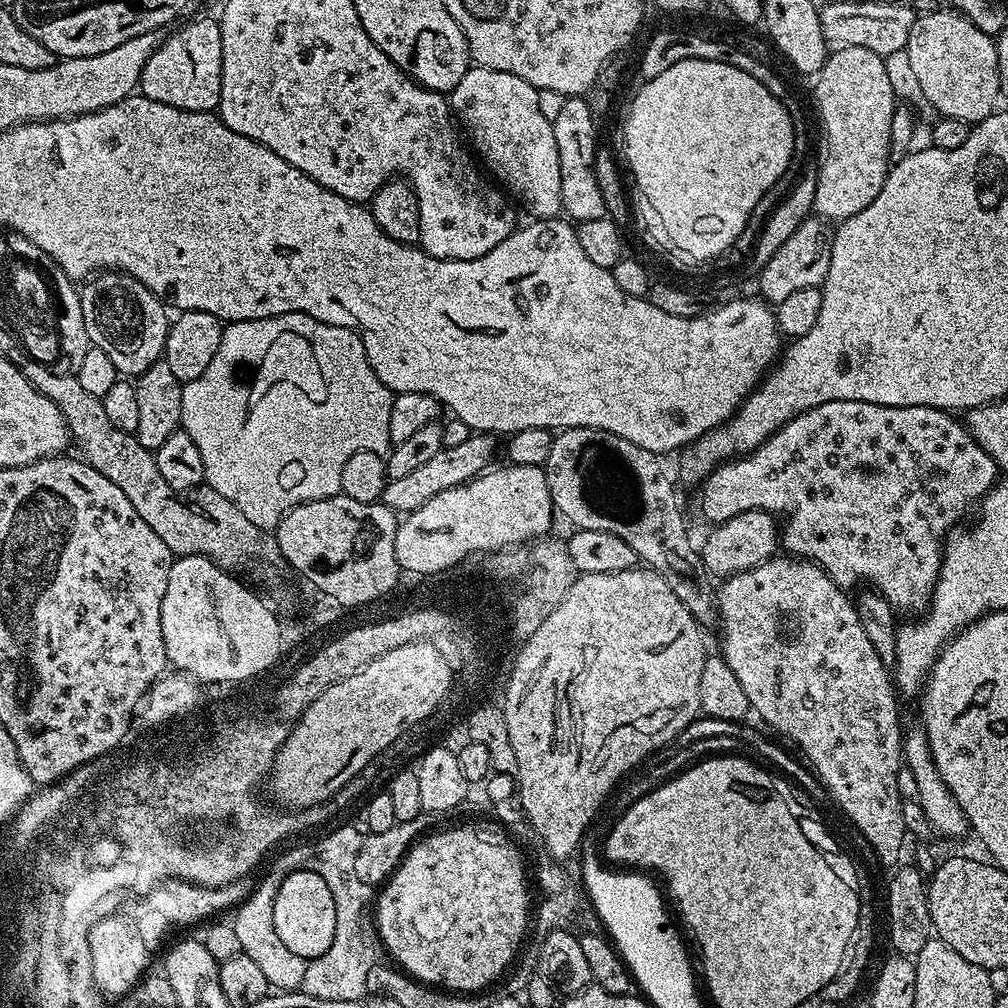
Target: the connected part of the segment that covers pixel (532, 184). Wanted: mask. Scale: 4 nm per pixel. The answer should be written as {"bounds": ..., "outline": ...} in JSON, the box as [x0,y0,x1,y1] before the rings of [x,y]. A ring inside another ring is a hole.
{"bounds":[450,66,562,220],"outline":[[[472,66],[469,67],[466,74],[462,74],[462,82],[458,82],[458,86],[454,86],[454,90],[450,94],[450,107],[453,117],[459,121],[462,128],[462,123],[464,123],[463,131],[466,136],[466,131],[468,131],[467,139],[470,144],[470,139],[472,139],[471,147],[474,149],[475,155],[482,161],[483,167],[513,197],[516,195],[524,203],[525,210],[530,214],[529,217],[550,220],[561,215],[562,166],[558,166],[558,142],[554,142],[552,122],[542,115],[542,109],[538,107],[538,89],[514,74]]]}

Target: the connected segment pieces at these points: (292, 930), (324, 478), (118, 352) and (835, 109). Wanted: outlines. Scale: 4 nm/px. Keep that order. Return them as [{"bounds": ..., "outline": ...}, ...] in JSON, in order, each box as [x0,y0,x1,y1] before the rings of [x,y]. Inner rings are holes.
[{"bounds":[271,870,335,961],"outline":[[[292,870],[283,877],[276,897],[271,897],[274,906],[274,930],[282,938],[282,946],[304,960],[311,961],[325,955],[334,940],[335,908],[333,895],[326,882],[313,870]]]},{"bounds":[180,312,394,530],"outline":[[[301,312],[282,314],[265,320],[234,320],[225,327],[222,342],[218,342],[218,350],[214,358],[210,358],[210,366],[206,366],[201,376],[194,378],[182,387],[182,418],[180,428],[190,438],[194,438],[194,446],[198,446],[198,454],[202,454],[204,479],[207,487],[218,490],[222,498],[230,498],[254,526],[265,530],[274,530],[280,524],[280,519],[297,504],[305,504],[311,500],[321,500],[331,496],[341,495],[342,466],[354,454],[373,452],[387,457],[393,447],[390,438],[390,410],[394,393],[374,374],[370,362],[366,358],[366,346],[358,332],[342,326],[330,326],[326,322],[318,322]]]},{"bounds":[79,271,170,378],"outline":[[[101,271],[93,275],[83,287],[79,289],[82,318],[86,318],[86,330],[92,340],[92,347],[109,356],[121,377],[139,378],[164,355],[170,323],[170,316],[164,313],[164,301],[127,272]]]},{"bounds":[812,46,898,222],"outline":[[[851,46],[832,52],[814,83],[816,108],[820,111],[820,124],[824,127],[824,157],[820,160],[820,173],[816,176],[816,193],[812,196],[812,204],[816,207],[817,217],[828,222],[839,222],[854,218],[854,214],[866,210],[866,206],[878,198],[878,190],[882,190],[886,182],[890,167],[891,118],[898,101],[894,90],[890,90],[884,57],[864,46]]]}]

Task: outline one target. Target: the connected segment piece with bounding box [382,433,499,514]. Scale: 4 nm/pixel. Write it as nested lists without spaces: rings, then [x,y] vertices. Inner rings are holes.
[[[473,433],[459,446],[440,448],[438,454],[431,456],[418,470],[413,470],[402,478],[388,480],[384,485],[383,504],[394,513],[407,514],[421,508],[430,498],[434,498],[434,494],[442,494],[442,490],[450,490],[476,479],[491,465],[489,463],[498,448],[497,440],[495,433]]]

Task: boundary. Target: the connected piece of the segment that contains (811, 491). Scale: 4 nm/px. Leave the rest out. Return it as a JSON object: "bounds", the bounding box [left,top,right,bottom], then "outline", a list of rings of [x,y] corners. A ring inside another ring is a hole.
{"bounds":[700,400,998,612],"outline":[[[835,400],[822,402],[822,406],[807,408],[802,414],[790,418],[773,434],[769,440],[762,442],[753,452],[725,460],[712,469],[712,473],[702,481],[700,492],[700,512],[715,526],[734,518],[734,514],[742,514],[746,510],[762,510],[769,512],[773,518],[784,516],[782,520],[782,548],[785,553],[801,560],[811,560],[818,565],[827,576],[840,588],[851,590],[855,584],[864,583],[884,596],[893,609],[904,612],[916,612],[927,609],[936,582],[940,579],[940,561],[944,551],[944,539],[961,523],[960,520],[968,512],[968,507],[979,505],[985,494],[996,485],[998,469],[994,458],[978,446],[963,423],[955,420],[951,411],[930,406],[882,406],[874,402],[858,402],[857,400]]]}

